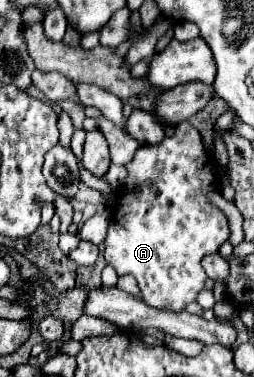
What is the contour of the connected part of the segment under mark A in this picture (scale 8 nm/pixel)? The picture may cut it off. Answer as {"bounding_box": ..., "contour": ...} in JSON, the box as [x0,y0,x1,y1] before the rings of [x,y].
{"bounding_box":[105,122,229,312],"contour":[[[183,122],[175,128],[173,136],[165,136],[161,144],[141,146],[133,160],[127,164],[127,182],[117,192],[117,206],[111,218],[111,226],[105,238],[105,260],[115,268],[119,276],[131,274],[145,298],[145,304],[159,310],[181,312],[189,302],[197,298],[203,290],[203,282],[207,280],[201,258],[207,254],[215,254],[219,246],[229,238],[229,224],[223,212],[215,210],[207,204],[207,192],[217,188],[217,180],[213,174],[215,162],[203,150],[199,132]]]}

